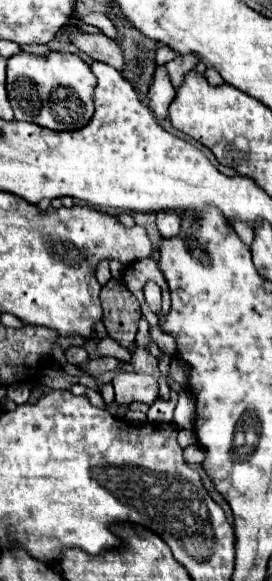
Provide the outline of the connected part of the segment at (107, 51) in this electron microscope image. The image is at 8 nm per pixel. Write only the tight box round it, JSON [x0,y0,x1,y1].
[70,32,126,72]

